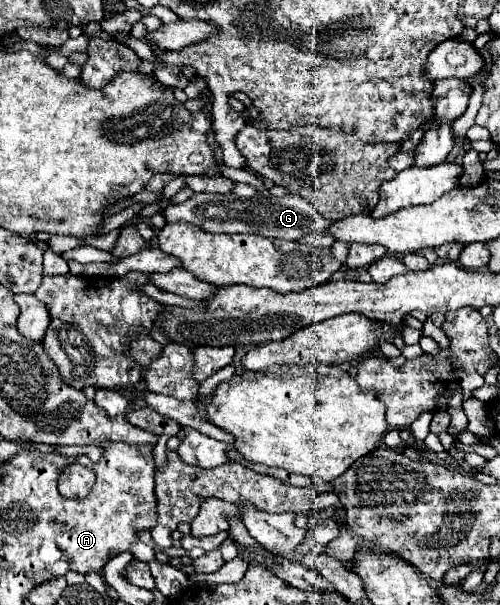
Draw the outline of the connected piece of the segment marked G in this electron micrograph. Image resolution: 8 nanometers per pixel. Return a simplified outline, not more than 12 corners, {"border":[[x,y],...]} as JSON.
{"border":[[198,193],[164,217],[298,241],[332,219],[296,195]]}

